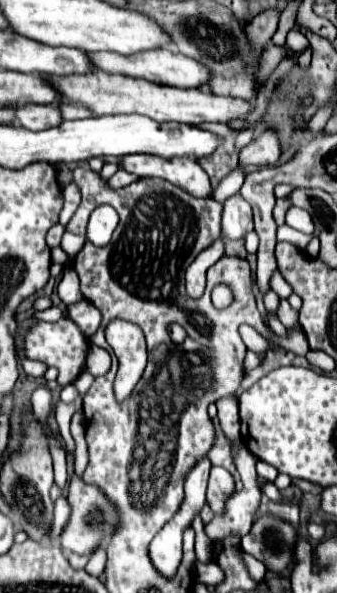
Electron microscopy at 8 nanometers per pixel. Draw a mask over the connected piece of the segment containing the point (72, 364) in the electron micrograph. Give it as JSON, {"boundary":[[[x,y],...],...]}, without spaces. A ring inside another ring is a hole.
{"boundary":[[[69,317],[65,319],[59,319],[55,323],[45,323],[45,321],[37,321],[33,323],[27,333],[25,333],[25,339],[23,339],[23,351],[25,351],[25,357],[29,359],[35,359],[35,361],[41,361],[45,363],[47,367],[57,367],[59,369],[59,385],[65,387],[69,383],[73,383],[83,367],[85,367],[85,361],[87,361],[87,351],[89,351],[89,339],[85,337],[85,333],[79,329],[79,325],[75,321],[71,321]]]}

